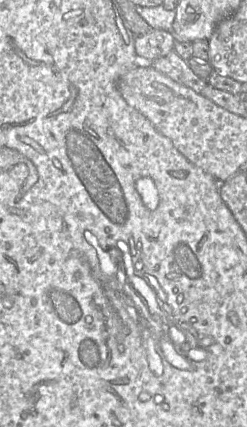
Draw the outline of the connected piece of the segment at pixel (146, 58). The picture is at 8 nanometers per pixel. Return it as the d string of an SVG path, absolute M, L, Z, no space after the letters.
M154 28L145 34L134 36L134 41L140 65L152 65L154 60L174 50L175 43L172 33Z

